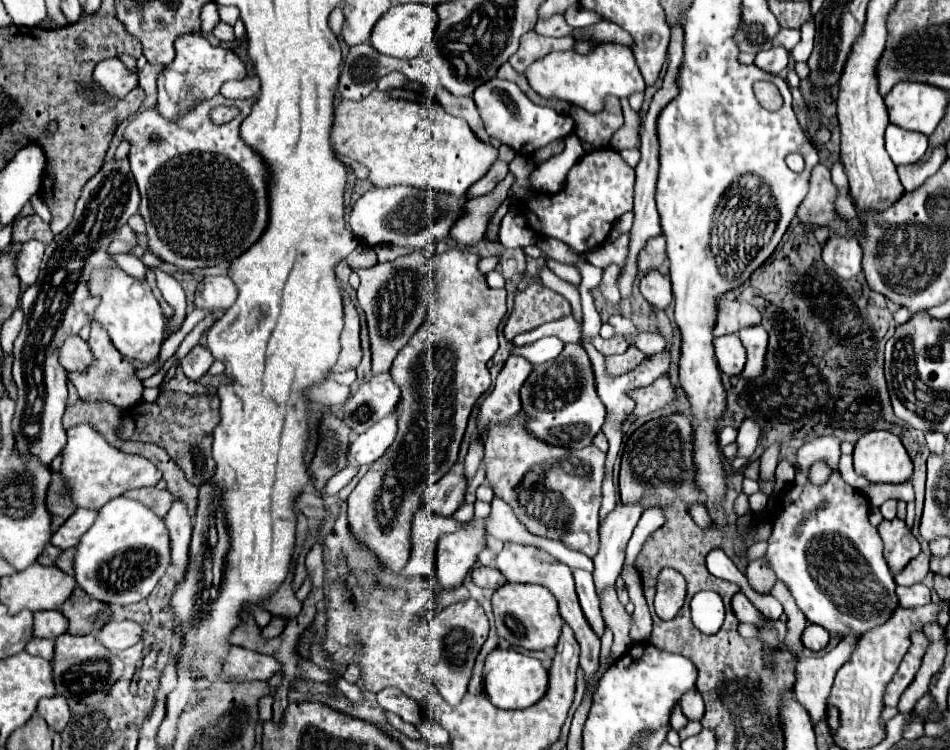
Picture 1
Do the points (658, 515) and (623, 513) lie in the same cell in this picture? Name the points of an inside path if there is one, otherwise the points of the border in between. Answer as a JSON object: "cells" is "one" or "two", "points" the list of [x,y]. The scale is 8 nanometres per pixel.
{"cells":"two","points":[[625,565],[625,551],[628,542],[645,509]]}

